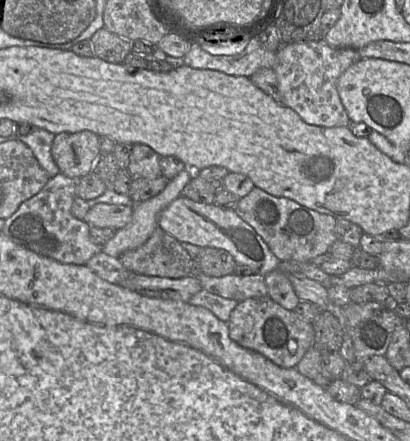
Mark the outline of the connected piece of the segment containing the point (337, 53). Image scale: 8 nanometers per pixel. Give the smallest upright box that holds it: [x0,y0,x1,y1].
[272,40,360,127]

